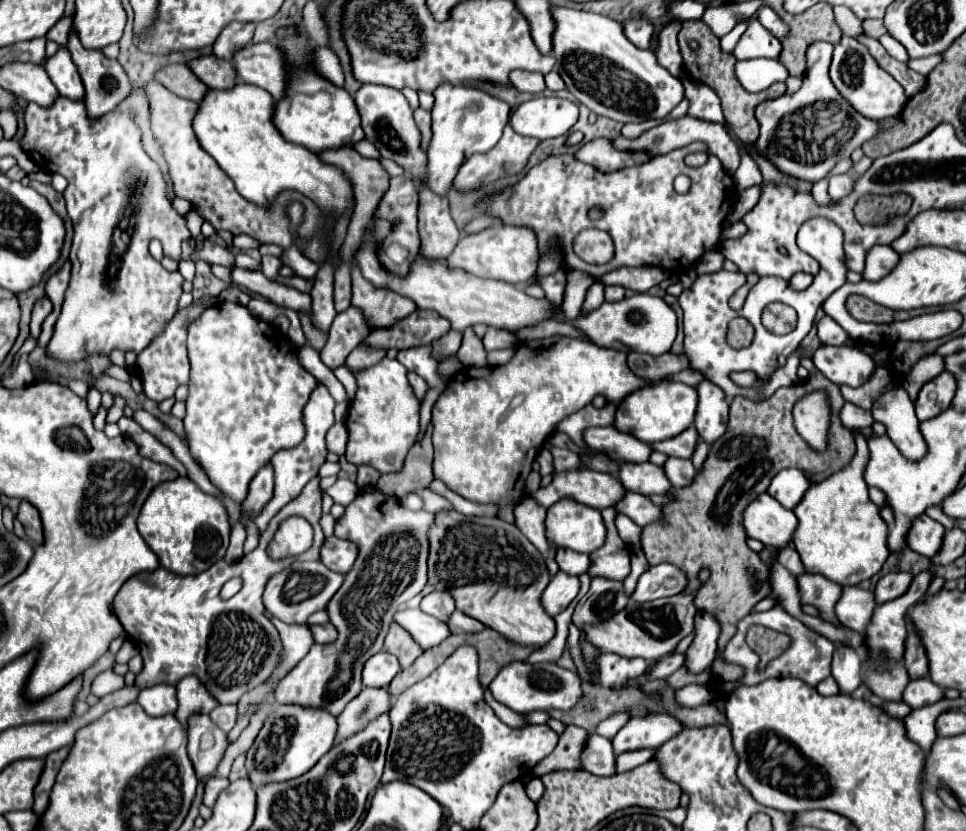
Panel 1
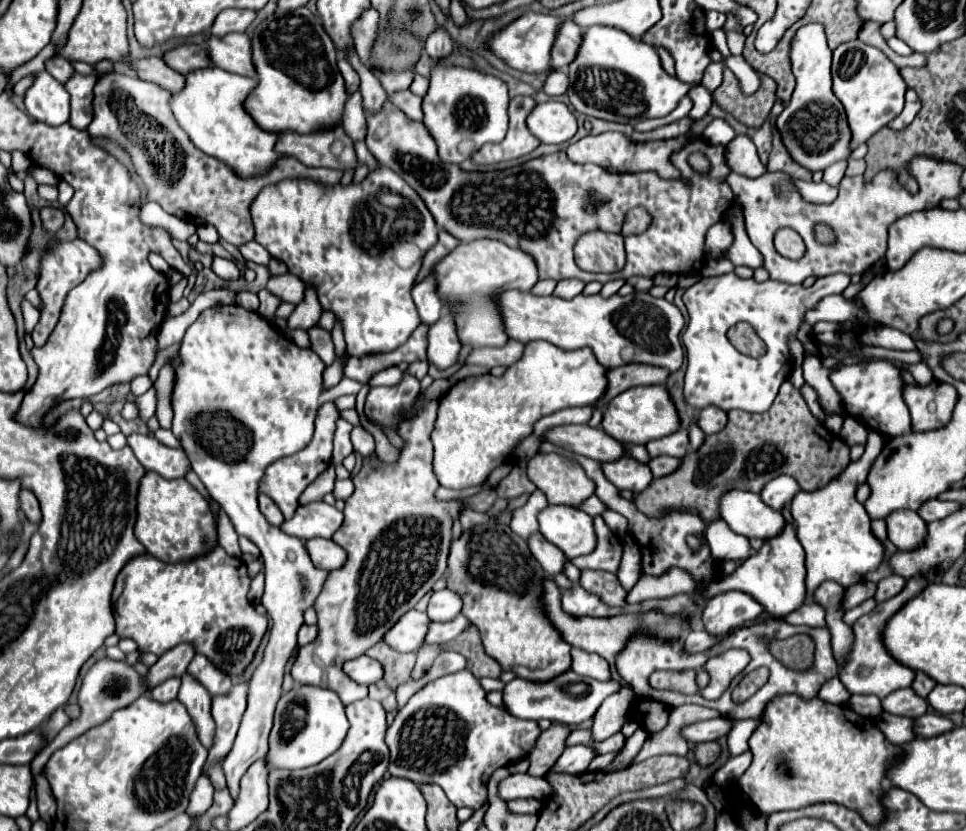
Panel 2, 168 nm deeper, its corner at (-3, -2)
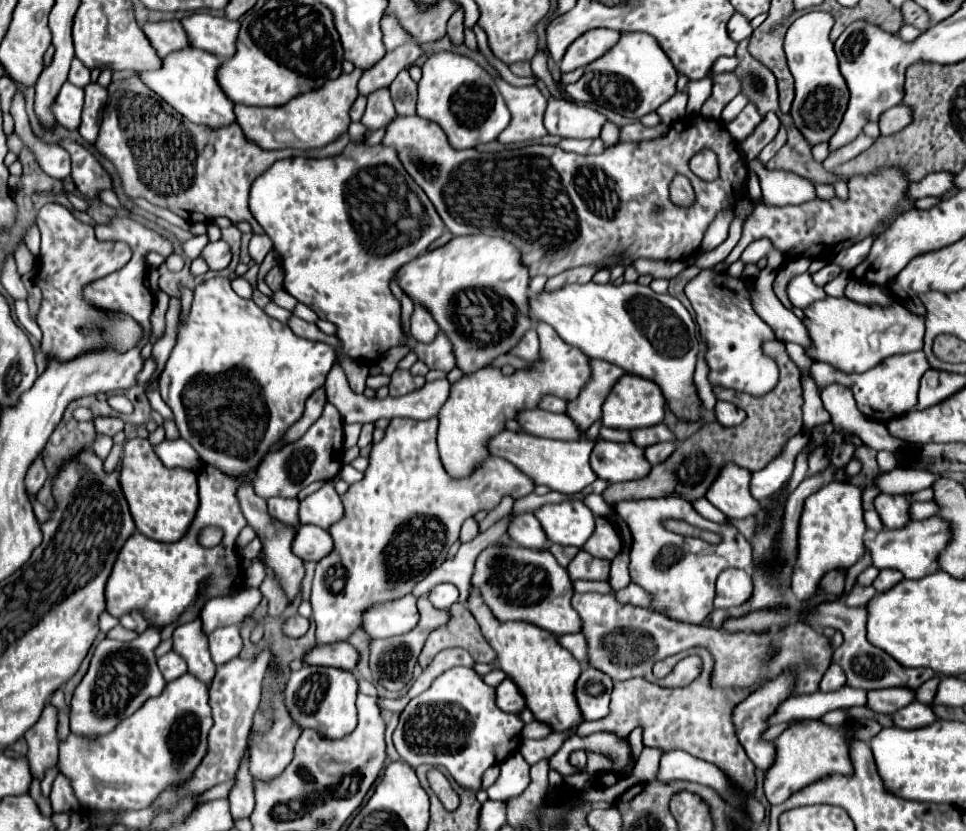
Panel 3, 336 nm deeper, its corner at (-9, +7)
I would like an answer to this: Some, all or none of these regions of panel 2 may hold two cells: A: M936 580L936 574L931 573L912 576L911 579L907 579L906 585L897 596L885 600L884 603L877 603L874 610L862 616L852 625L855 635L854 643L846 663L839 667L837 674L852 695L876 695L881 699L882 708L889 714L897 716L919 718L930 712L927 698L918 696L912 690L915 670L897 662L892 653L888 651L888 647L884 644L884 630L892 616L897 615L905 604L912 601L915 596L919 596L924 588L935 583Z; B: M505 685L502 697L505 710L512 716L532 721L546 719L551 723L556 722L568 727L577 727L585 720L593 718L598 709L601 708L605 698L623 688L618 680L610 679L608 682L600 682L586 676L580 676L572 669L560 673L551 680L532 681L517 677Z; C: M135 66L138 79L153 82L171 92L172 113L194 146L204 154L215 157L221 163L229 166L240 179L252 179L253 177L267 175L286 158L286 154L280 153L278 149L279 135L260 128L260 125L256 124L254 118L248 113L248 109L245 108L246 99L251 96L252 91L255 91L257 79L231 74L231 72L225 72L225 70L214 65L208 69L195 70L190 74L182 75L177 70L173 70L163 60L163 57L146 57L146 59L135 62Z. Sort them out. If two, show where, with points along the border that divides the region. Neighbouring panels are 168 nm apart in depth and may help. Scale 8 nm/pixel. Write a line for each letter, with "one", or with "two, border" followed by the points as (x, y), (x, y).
A: two, border (910, 687), (894, 690), (881, 699)
B: one
C: two, border (185, 75), (183, 87), (177, 92), (171, 93)

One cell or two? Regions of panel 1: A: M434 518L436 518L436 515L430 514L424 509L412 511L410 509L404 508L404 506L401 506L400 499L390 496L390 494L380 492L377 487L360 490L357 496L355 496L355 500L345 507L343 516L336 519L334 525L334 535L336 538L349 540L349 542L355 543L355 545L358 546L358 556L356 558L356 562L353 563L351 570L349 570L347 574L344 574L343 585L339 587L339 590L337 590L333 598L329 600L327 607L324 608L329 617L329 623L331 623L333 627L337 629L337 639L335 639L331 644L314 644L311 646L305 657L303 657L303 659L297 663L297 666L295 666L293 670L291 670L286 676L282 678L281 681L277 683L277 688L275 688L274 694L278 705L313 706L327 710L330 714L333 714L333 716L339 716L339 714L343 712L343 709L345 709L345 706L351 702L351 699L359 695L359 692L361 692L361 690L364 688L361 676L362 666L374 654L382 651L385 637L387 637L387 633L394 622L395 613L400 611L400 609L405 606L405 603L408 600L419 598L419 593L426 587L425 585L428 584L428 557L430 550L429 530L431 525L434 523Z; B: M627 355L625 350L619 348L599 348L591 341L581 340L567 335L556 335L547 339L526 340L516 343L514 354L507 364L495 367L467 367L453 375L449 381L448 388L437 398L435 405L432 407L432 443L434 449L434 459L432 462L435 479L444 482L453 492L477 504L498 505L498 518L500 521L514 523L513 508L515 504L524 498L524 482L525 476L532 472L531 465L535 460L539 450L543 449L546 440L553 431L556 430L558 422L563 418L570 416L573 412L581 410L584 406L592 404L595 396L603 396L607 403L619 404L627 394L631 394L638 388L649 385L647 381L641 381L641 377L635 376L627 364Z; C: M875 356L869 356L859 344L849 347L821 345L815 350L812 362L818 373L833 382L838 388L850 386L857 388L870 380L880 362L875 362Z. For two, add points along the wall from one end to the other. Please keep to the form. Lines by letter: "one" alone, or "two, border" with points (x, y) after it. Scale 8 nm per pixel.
A: one
B: one
C: one

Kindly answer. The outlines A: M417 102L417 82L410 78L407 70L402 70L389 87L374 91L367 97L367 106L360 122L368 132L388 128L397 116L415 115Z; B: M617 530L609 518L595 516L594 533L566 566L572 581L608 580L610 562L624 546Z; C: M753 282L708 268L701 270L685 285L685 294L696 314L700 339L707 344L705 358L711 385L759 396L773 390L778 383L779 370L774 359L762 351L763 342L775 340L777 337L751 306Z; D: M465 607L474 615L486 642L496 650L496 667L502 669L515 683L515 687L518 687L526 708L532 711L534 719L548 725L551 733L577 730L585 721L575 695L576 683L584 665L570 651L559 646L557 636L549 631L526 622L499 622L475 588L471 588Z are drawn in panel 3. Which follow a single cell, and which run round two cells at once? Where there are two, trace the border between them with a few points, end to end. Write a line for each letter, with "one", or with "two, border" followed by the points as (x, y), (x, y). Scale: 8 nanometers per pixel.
A: two, border (389, 87), (389, 94), (397, 115)
B: two, border (582, 548), (597, 558), (610, 561)
C: one
D: one

